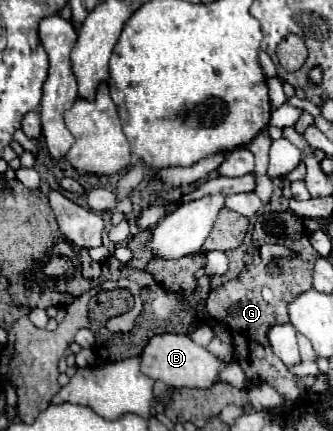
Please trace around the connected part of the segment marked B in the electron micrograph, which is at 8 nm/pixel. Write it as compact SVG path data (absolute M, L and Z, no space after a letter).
M180 334L154 336L142 352L144 374L174 388L202 388L202 390L210 388L220 380L220 372L228 364L230 362L214 356L204 346L198 346L188 336L180 336Z

